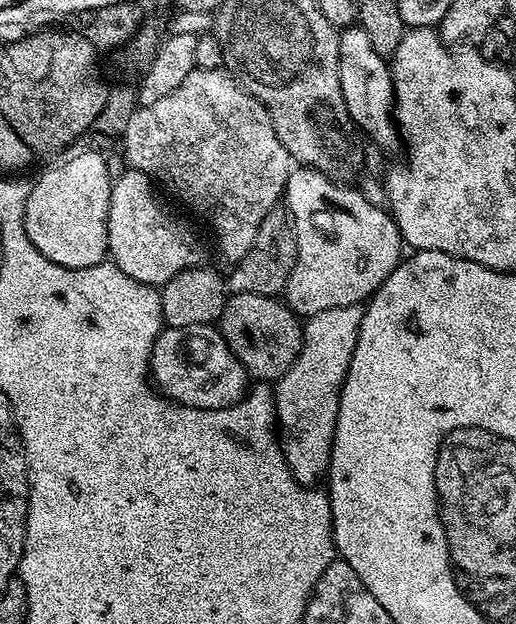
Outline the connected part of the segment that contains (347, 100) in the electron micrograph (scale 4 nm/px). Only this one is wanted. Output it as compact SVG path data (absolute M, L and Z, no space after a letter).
M359 25L346 27L340 32L339 45L339 89L343 89L343 105L353 118L358 132L373 138L377 147L393 151L399 147L399 128L395 118L393 98L393 73L386 56L375 53L367 33Z

